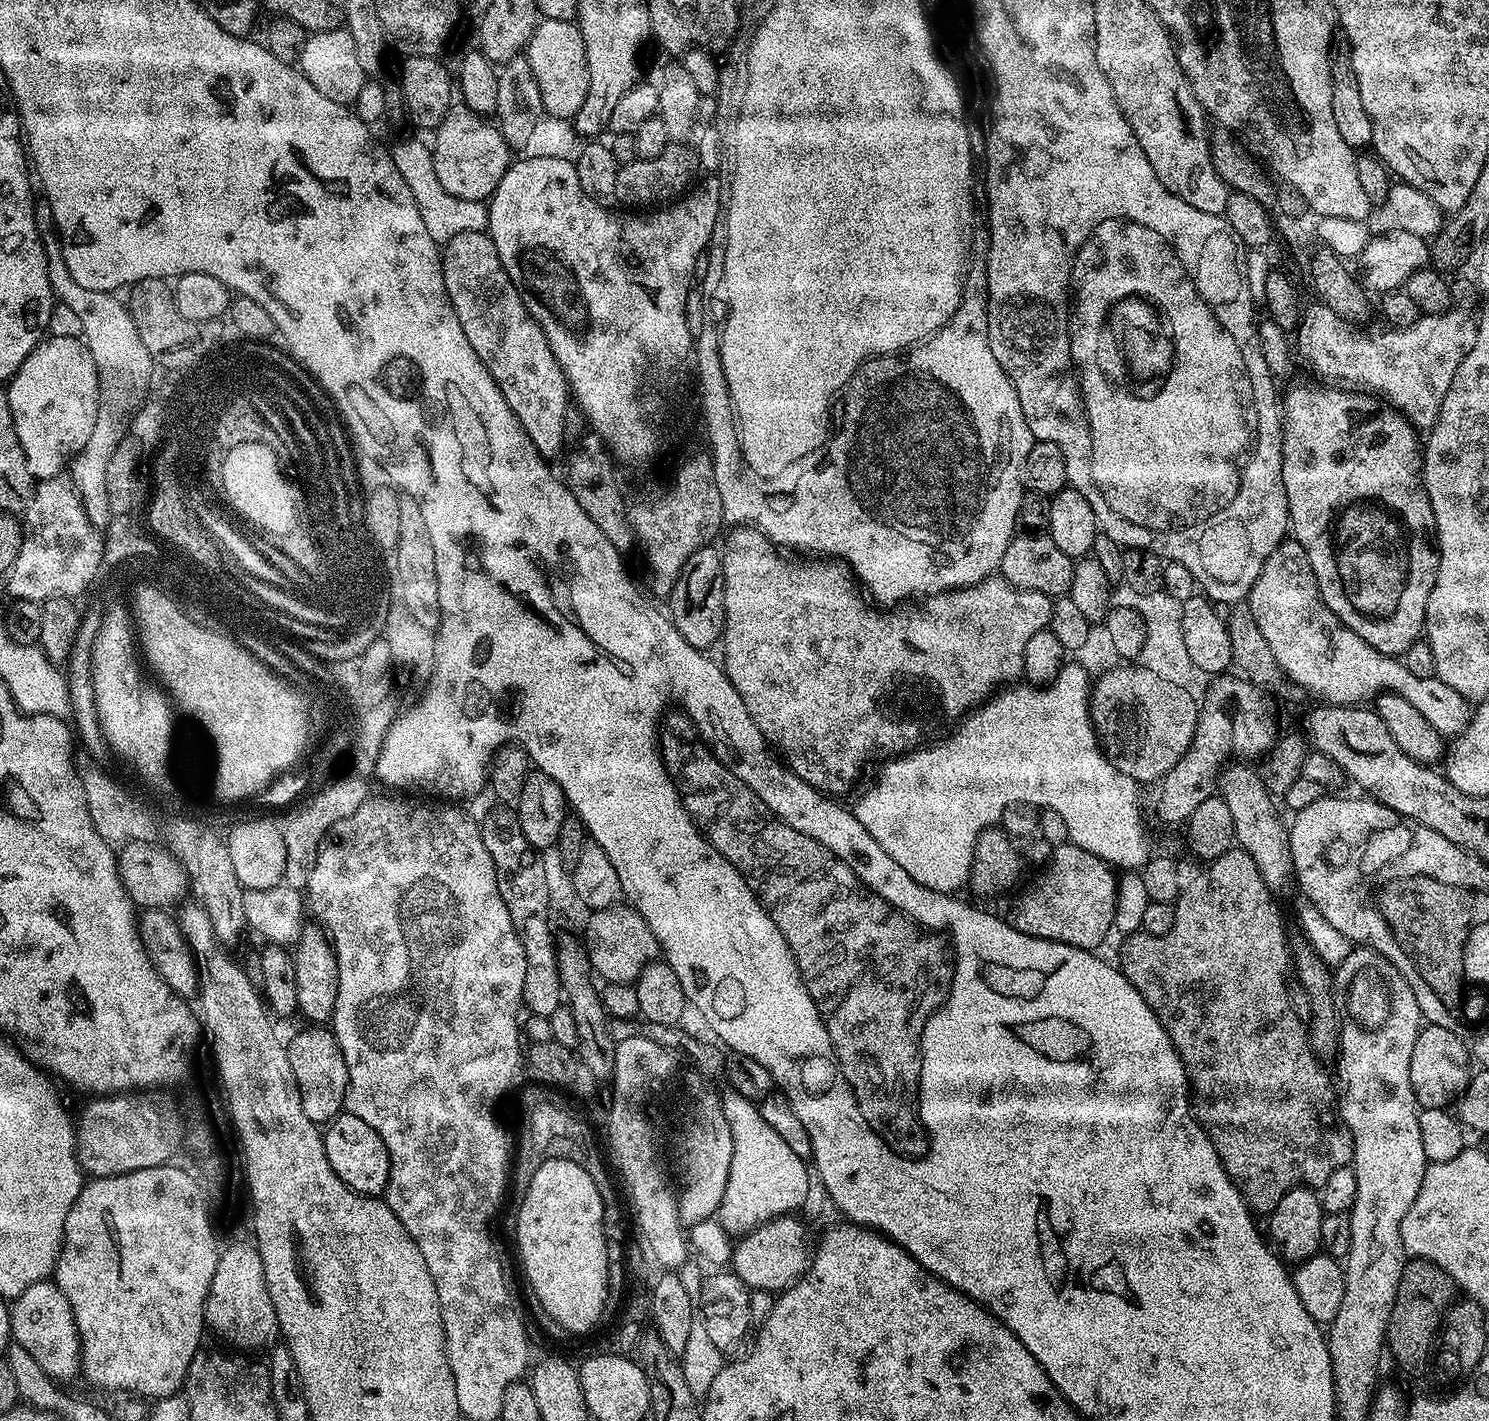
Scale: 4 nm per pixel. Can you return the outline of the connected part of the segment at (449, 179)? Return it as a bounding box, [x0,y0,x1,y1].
[430,102,514,201]

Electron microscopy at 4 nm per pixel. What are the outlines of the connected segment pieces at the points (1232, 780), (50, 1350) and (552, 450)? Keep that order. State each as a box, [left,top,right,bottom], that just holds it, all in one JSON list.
[[1216,762,1293,890],[11,1279,81,1382],[442,231,570,458]]

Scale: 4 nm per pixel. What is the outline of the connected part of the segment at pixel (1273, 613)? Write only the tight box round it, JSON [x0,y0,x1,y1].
[1246,538,1473,738]

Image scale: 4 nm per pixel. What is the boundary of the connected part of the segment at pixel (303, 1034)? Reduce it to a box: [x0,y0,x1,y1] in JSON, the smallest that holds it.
[287,1026,348,1126]

